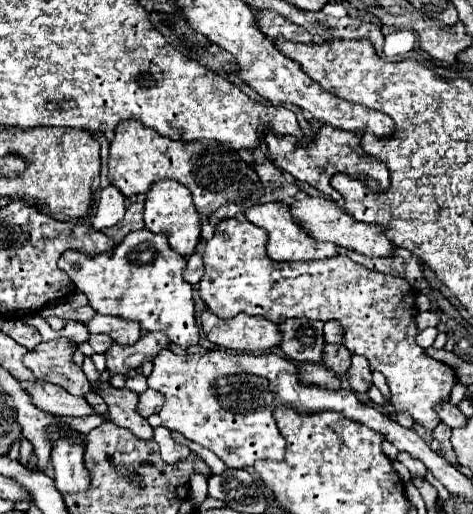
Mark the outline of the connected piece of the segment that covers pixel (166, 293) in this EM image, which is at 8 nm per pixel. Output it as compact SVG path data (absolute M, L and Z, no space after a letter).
M147 229L131 231L117 247L93 259L77 251L65 251L59 267L67 271L75 287L85 293L89 305L99 315L137 321L143 331L161 331L185 351L199 343L193 287L183 279L187 265L185 259L169 247L163 233L151 233Z

